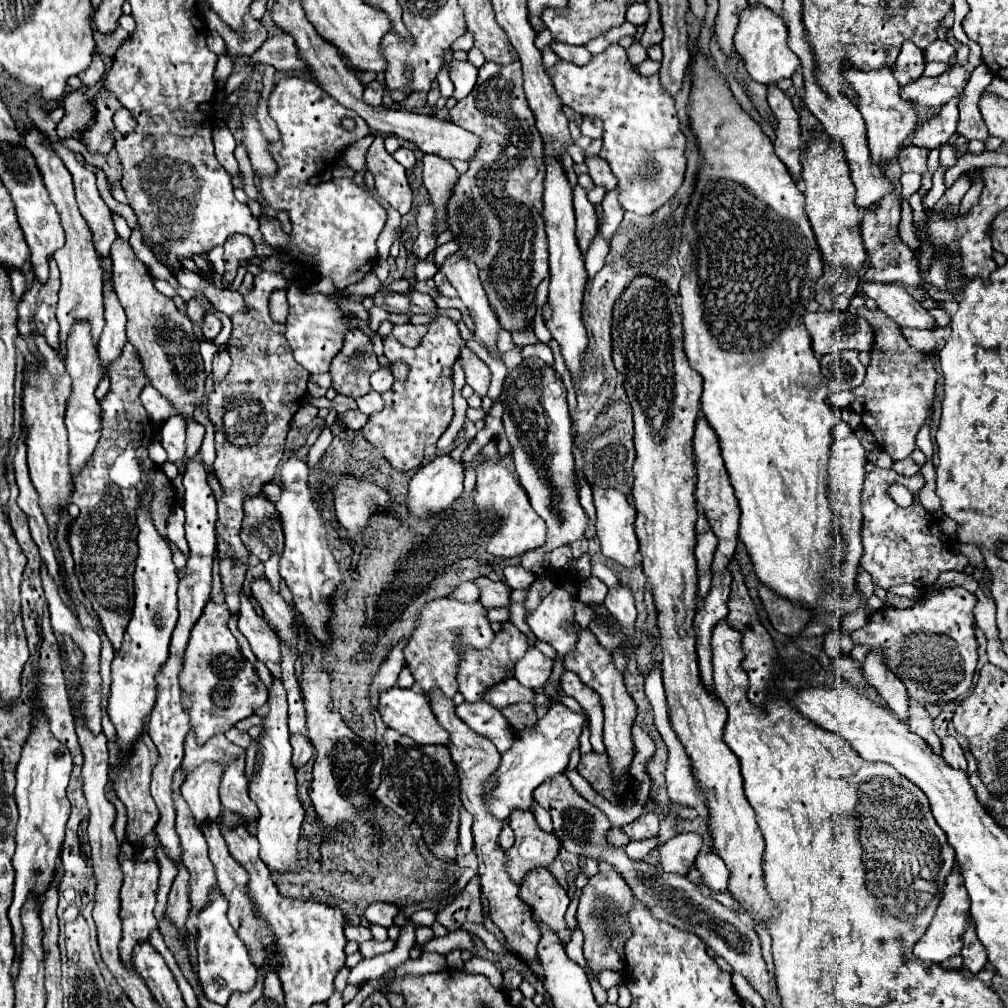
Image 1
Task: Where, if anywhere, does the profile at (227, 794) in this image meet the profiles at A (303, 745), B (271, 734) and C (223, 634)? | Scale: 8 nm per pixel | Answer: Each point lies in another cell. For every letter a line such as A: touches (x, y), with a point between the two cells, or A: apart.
A: apart
B: touches (253, 802)
C: touches (206, 740)

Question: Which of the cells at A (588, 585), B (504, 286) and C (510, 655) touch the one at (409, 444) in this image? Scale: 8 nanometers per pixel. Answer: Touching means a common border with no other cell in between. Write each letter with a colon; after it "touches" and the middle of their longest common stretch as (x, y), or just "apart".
A: apart
B: apart
C: apart

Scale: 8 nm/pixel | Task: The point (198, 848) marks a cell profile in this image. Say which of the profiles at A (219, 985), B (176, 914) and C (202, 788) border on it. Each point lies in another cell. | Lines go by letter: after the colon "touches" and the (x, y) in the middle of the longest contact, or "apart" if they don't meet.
A: touches (209, 901)
B: touches (188, 885)
C: touches (187, 803)

